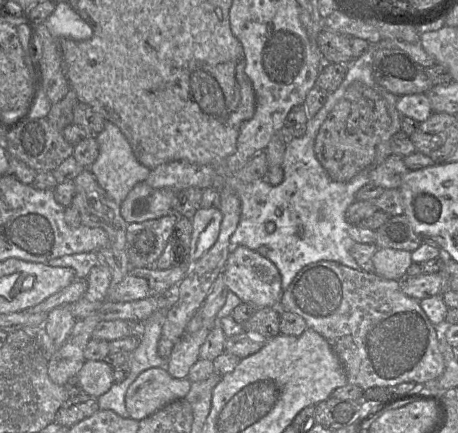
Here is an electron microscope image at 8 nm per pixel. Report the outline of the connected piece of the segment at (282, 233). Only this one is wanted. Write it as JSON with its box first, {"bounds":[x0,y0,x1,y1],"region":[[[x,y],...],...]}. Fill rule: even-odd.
{"bounds":[221,39,394,290],"region":[[[383,39],[378,43],[370,43],[370,48],[365,54],[346,64],[345,79],[335,92],[328,95],[321,110],[304,124],[304,136],[293,138],[286,144],[283,162],[280,165],[284,179],[279,185],[271,185],[262,179],[244,183],[235,175],[221,173],[221,187],[235,192],[241,204],[240,220],[229,239],[230,250],[237,246],[245,246],[257,251],[259,247],[266,246],[266,257],[278,268],[283,290],[288,288],[304,267],[318,261],[334,261],[352,269],[361,269],[350,254],[355,241],[348,234],[351,224],[346,220],[346,211],[356,200],[356,193],[370,183],[371,168],[359,173],[350,181],[334,181],[318,161],[314,152],[314,142],[321,125],[353,82],[362,82],[379,95],[380,89],[385,89],[373,77],[373,59],[378,50],[392,48],[394,44]],[[268,222],[276,225],[275,231],[271,234],[266,232]]]}

